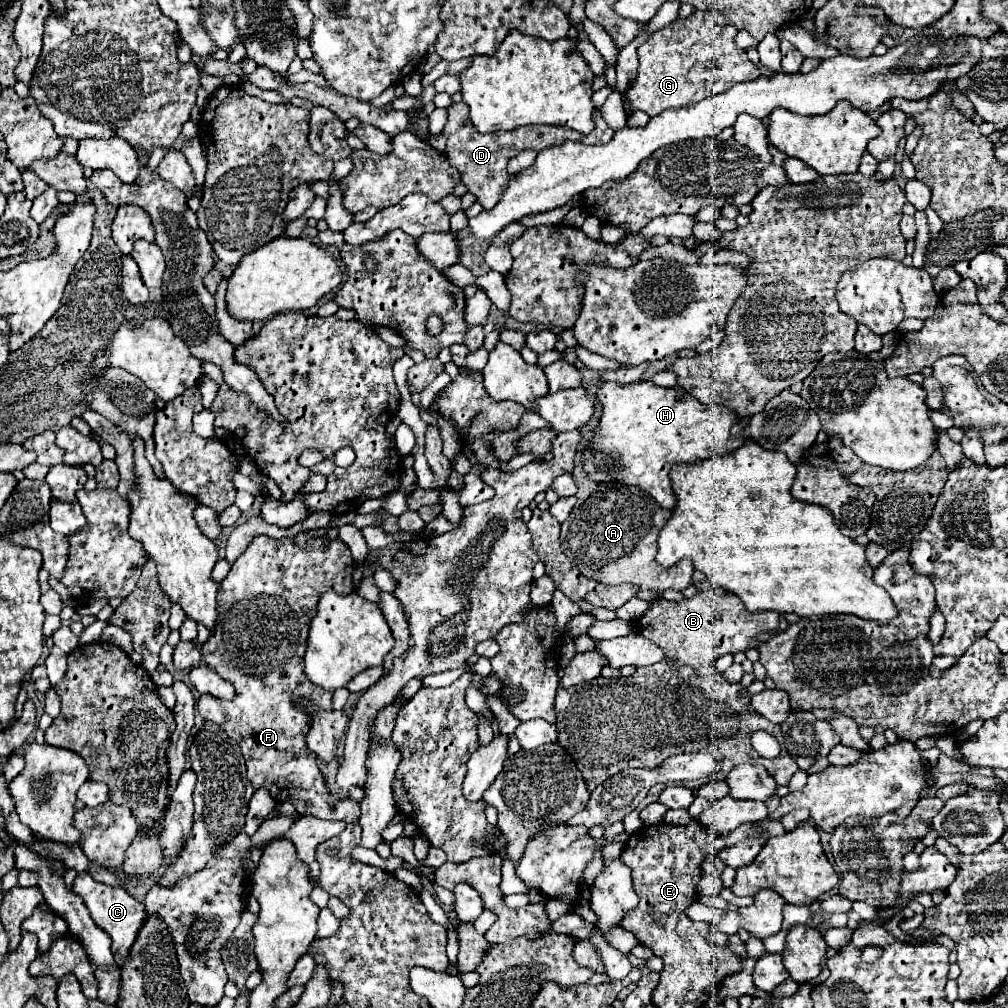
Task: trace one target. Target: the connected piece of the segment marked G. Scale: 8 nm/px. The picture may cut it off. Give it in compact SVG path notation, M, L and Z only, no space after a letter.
M694 11L686 19L676 19L654 31L638 45L638 75L626 91L632 111L644 111L654 117L664 109L696 105L704 97L718 95L736 83L756 79L760 71L748 59L746 51L736 47L734 31L736 27L720 13L702 11Z

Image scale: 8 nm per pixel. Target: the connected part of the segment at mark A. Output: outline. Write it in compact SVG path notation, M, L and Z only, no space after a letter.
M602 483L580 507L572 509L570 517L562 523L562 551L586 577L604 585L630 583L642 589L684 591L688 585L692 585L694 569L666 569L654 561L656 539L670 515L672 511L662 509L654 497L638 487Z

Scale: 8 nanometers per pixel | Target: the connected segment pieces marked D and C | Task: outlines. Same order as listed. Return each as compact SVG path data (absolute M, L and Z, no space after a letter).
M463 101L452 103L448 107L448 123L444 129L444 135L448 139L446 145L446 159L448 163L452 163L460 175L462 175L462 183L468 187L468 191L472 195L476 195L476 199L482 203L484 209L492 209L494 203L498 203L498 197L502 195L502 189L506 187L506 181L510 181L506 165L512 157L516 157L520 151L526 149L534 149L536 153L540 153L542 149L550 147L550 145L562 145L562 141L580 141L580 143L608 143L614 135L614 129L610 129L606 125L606 121L602 119L600 111L594 111L594 131L590 135L580 135L578 131L566 129L566 127L552 127L552 125L526 125L514 131L498 131L498 133L478 133L472 125L469 117L469 107Z
M78 873L76 881L74 881L74 893L76 893L78 897L82 897L86 909L90 911L90 915L92 915L92 919L94 919L94 923L96 923L102 931L106 931L106 933L110 935L114 961L116 961L118 967L122 967L124 961L126 961L126 957L128 957L128 953L130 953L132 943L134 943L136 937L138 937L138 931L142 929L142 925L144 925L144 921L146 921L146 917L148 917L146 907L144 907L140 901L136 901L124 887L120 887L120 885L110 887L110 885L98 883L98 881L94 881L88 873Z

